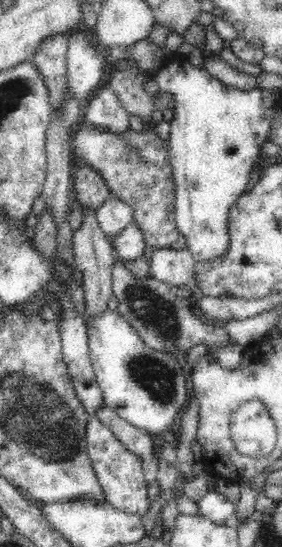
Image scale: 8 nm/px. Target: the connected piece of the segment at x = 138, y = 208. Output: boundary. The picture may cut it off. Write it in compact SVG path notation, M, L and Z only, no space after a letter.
M80 120L72 132L73 158L93 167L105 179L111 195L132 208L133 221L143 232L148 249L186 248L186 238L176 225L175 183L168 141L160 138L152 127L139 132L128 130L125 133L112 135Z

